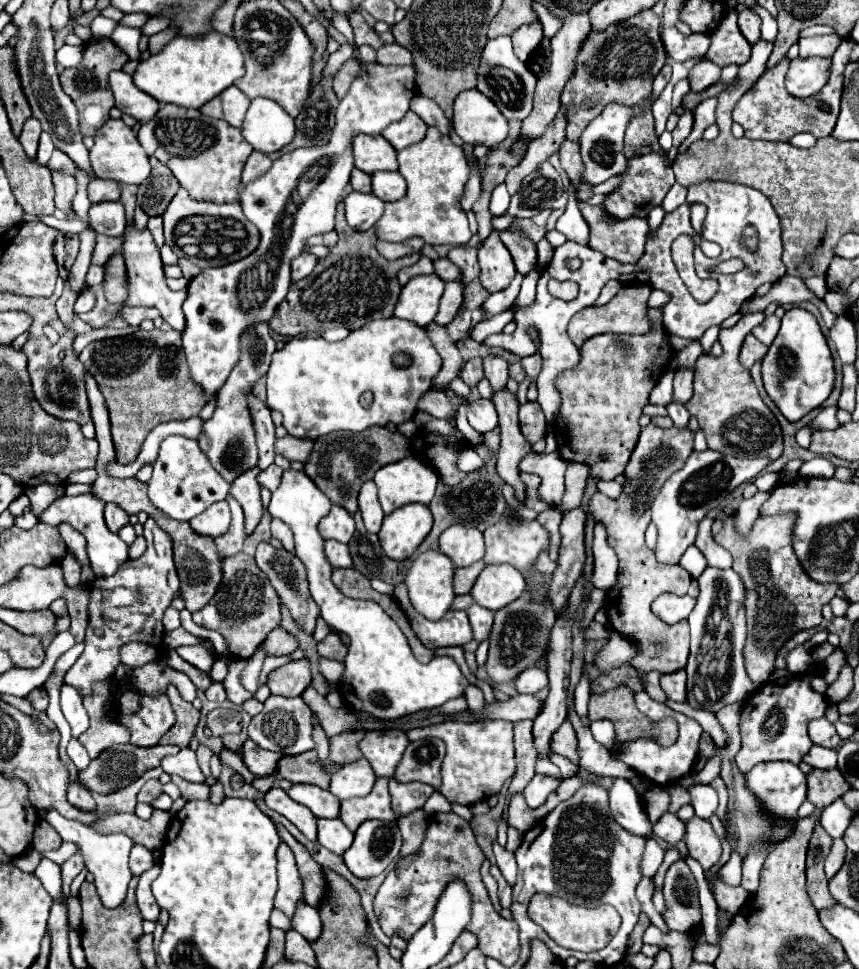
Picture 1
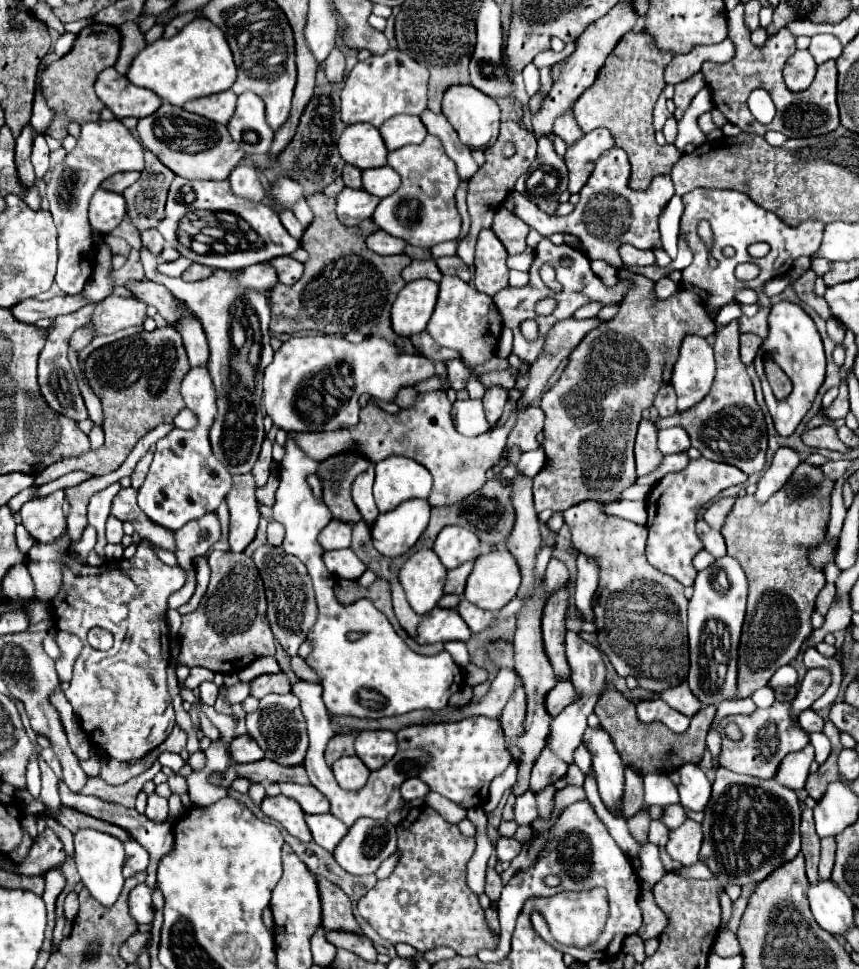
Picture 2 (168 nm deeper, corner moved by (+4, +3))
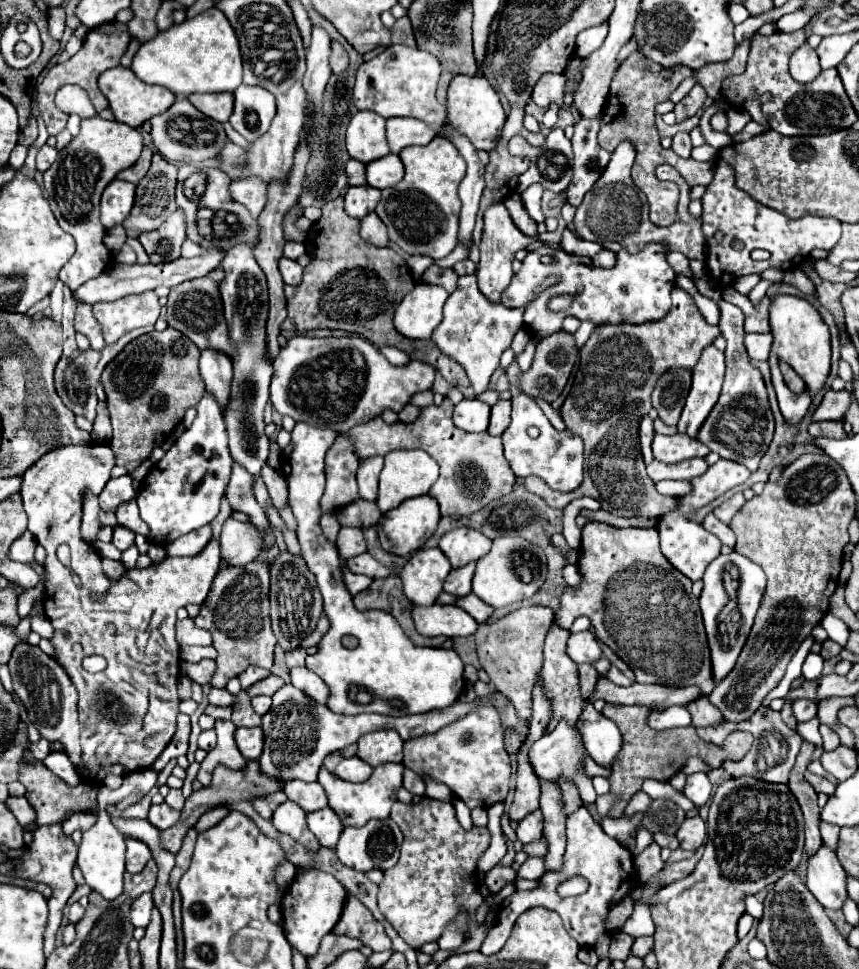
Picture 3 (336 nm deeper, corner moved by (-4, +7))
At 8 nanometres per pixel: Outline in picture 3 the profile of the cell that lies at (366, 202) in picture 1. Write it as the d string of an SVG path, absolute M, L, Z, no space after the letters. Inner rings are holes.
M370 185L348 187L344 195L344 209L350 217L362 219L366 217L366 213L372 213L376 209L378 201L380 201L380 191Z

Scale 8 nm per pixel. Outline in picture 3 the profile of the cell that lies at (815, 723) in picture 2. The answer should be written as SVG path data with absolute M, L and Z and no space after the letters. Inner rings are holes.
M796 699L792 707L794 707L794 717L798 721L810 721L818 713L818 705L814 701L810 701L810 699Z

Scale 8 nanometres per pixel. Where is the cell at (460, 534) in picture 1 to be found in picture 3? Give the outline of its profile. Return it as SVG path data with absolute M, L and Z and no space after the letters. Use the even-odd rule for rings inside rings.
M458 527L448 531L440 539L438 547L450 559L452 567L462 567L470 561L478 561L480 557L484 557L490 551L492 541L470 527Z

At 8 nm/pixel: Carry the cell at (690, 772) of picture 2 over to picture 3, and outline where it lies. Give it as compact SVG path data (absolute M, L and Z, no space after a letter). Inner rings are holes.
M692 773L686 777L684 785L684 795L694 803L694 805L704 805L710 795L712 795L712 783L706 773Z

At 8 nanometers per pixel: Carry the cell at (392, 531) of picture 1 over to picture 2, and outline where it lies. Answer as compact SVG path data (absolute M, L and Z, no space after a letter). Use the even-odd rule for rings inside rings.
M404 501L390 513L380 513L372 523L372 539L378 553L398 557L406 553L426 531L430 519L428 501Z

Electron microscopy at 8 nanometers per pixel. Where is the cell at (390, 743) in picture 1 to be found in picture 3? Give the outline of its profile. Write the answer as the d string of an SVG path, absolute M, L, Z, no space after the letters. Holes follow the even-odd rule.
M392 729L366 733L358 739L356 755L372 767L382 763L398 763L402 761L402 739Z

